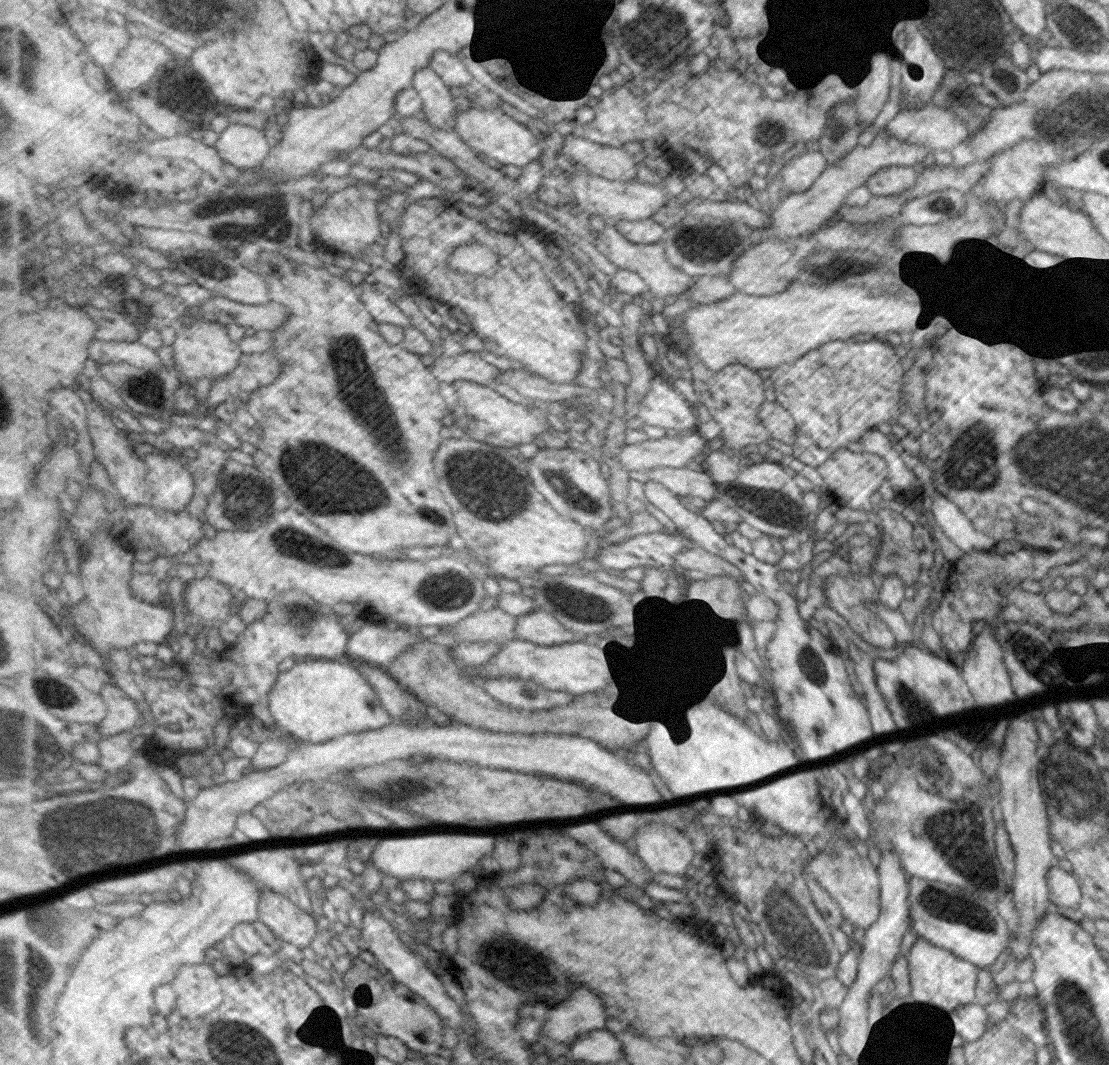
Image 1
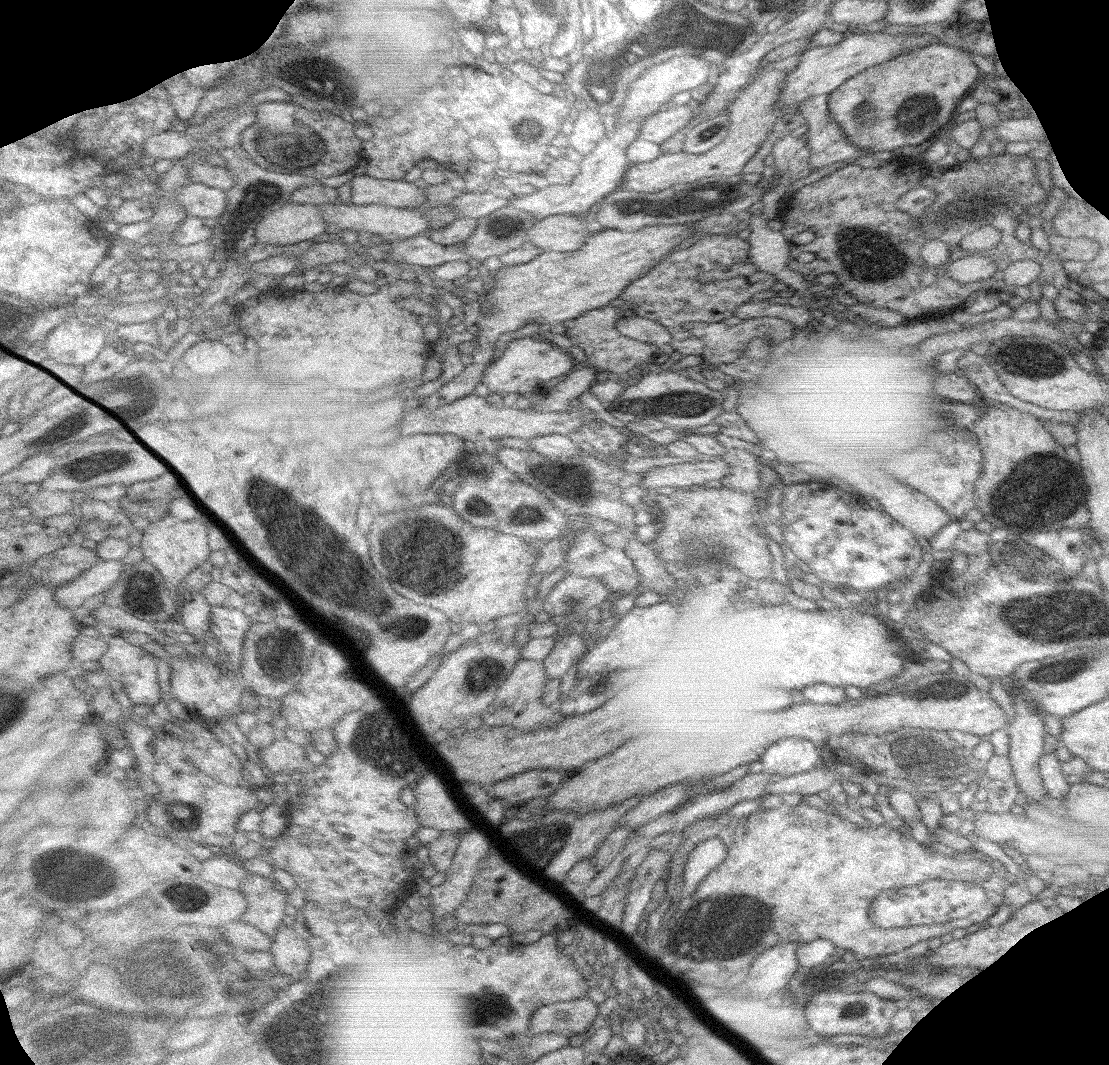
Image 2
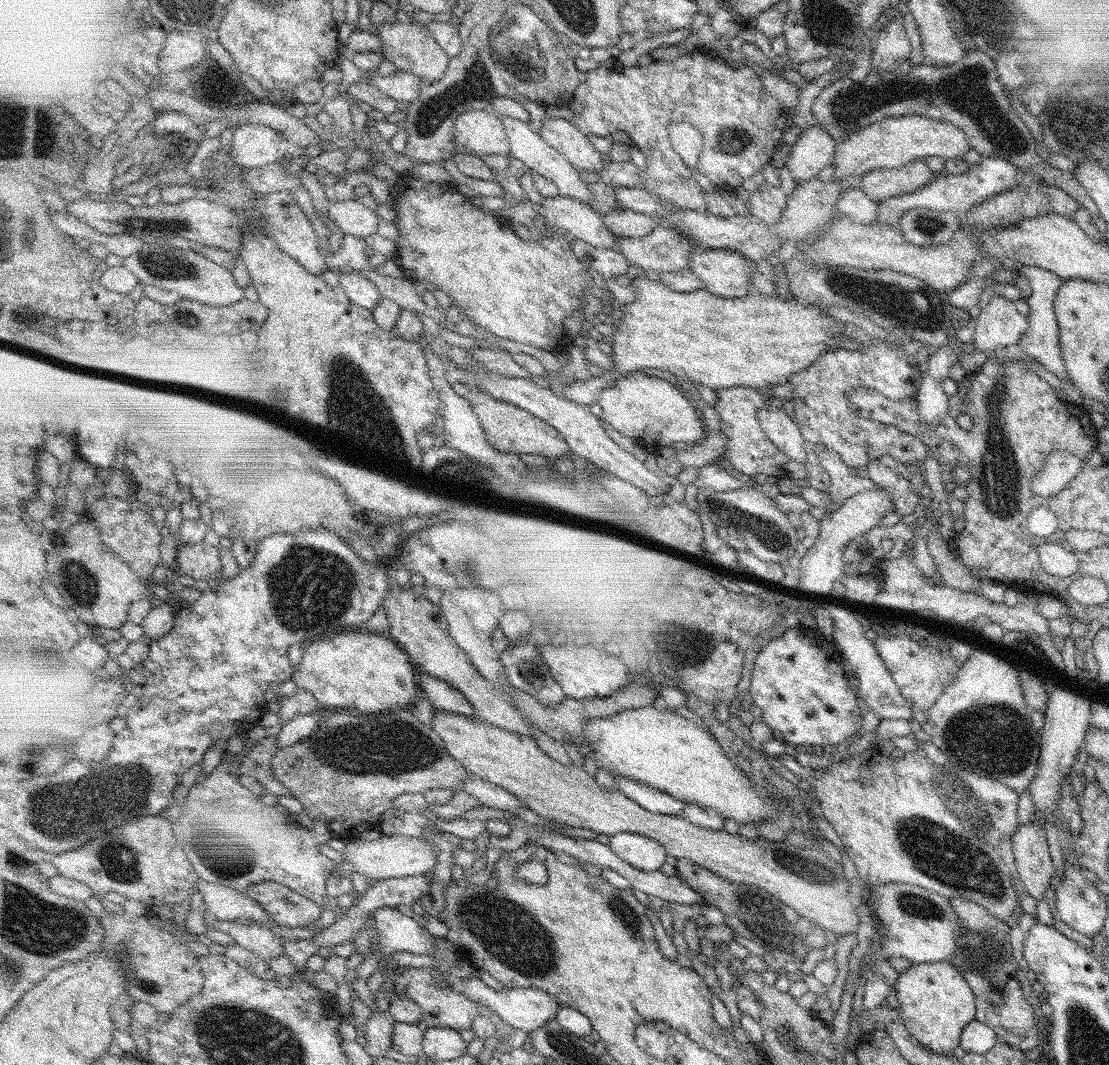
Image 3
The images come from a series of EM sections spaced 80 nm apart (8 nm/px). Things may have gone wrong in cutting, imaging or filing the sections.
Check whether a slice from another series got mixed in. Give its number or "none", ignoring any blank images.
none

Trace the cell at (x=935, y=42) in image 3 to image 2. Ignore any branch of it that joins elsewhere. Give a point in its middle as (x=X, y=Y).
(x=643, y=6)

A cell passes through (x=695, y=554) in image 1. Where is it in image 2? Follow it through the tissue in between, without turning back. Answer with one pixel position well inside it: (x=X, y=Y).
(x=713, y=468)

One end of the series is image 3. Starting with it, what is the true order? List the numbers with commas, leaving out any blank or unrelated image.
3, 2, 1

